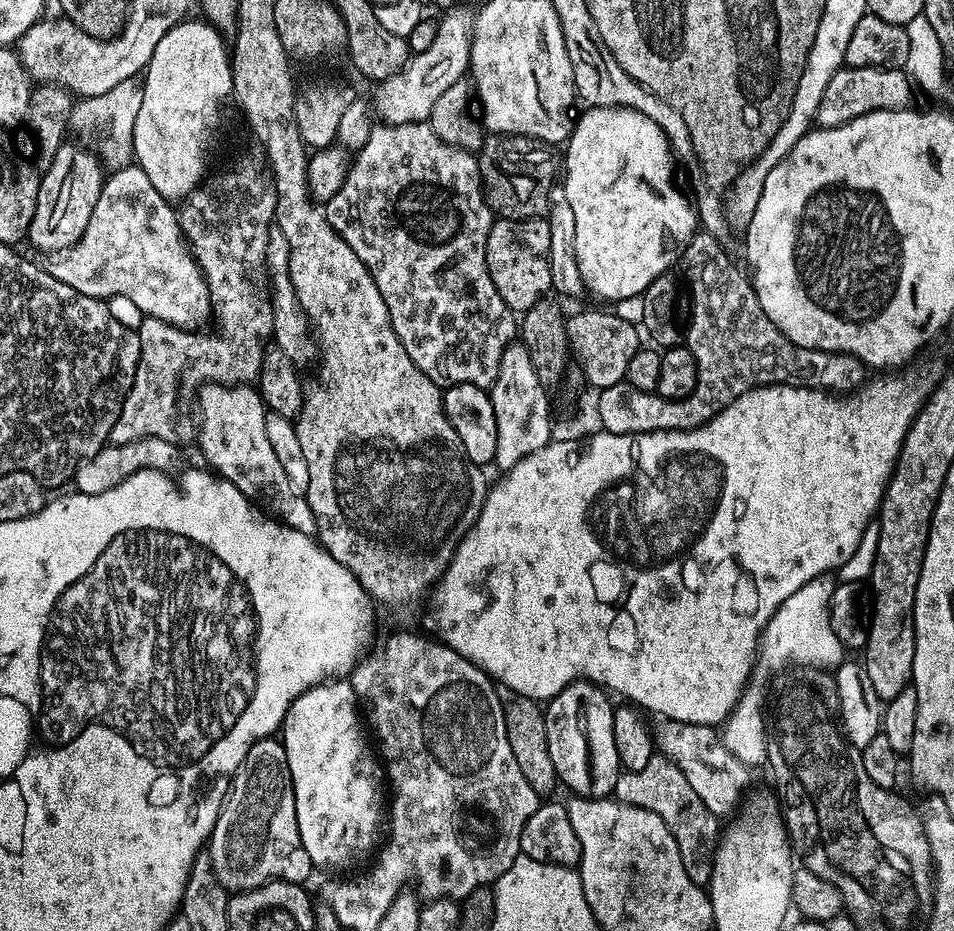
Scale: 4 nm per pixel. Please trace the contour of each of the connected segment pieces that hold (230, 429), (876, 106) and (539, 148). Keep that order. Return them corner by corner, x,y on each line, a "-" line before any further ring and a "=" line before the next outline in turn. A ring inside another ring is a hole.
205,384
198,392
198,428
200,424
200,452
208,459
207,467
215,475
229,480
247,500
251,500
255,507
263,510
267,515
290,525
302,534
316,536
316,516
310,510
307,495
299,496
290,490
290,482
286,482
286,473
270,447
266,438
266,409
264,399
259,391
252,386
227,386
224,384
=
849,68
838,70
822,94
822,103
818,106
815,123
822,128
842,126
854,118
862,118
868,112
885,110
904,110
912,100
913,85
907,71
898,68
=
492,134
485,139
478,153
480,162
480,178
484,185
484,193
488,197
488,205
497,217
505,220
534,220
547,217
549,207
554,199
552,187
558,184
558,156
543,140
531,136
509,136

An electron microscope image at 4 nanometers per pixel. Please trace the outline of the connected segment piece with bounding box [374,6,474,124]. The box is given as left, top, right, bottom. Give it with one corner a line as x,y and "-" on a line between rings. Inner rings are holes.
457,6
447,9
439,17
434,34
434,42
430,42
430,50
415,53
404,67
392,76
379,81
374,99
374,108
380,112
389,124
419,124
427,121
434,110
434,102
438,102
449,86
465,79
472,58
472,25
473,9
-
380,111
380,112
379,112

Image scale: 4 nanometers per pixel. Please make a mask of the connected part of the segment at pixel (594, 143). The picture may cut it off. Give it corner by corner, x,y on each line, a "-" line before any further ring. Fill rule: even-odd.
588,108
584,113
579,113
575,121
571,136
566,141
566,147
562,152
562,196
574,210
575,219
575,249
577,250
578,268
581,270
581,276
584,278
585,287
596,296
601,296
604,300
615,302
622,298
641,295
654,278
658,278
663,272
669,271
672,263
678,261
684,255
684,248
690,242
690,238
698,230
698,221
696,219
696,209
690,203
689,197
679,192
672,185
672,164
674,157
672,149
668,146
668,140
664,137
664,131
657,127
654,122
640,112
634,112
629,108

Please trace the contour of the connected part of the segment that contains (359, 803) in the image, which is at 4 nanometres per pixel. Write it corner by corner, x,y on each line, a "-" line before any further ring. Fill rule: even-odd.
328,678
308,688
284,716
282,743
296,795
298,834
317,869
352,868
359,860
366,859
372,847
373,852
377,847
380,823
386,820
386,772
370,740
368,745
363,727
356,695
351,683
344,678

